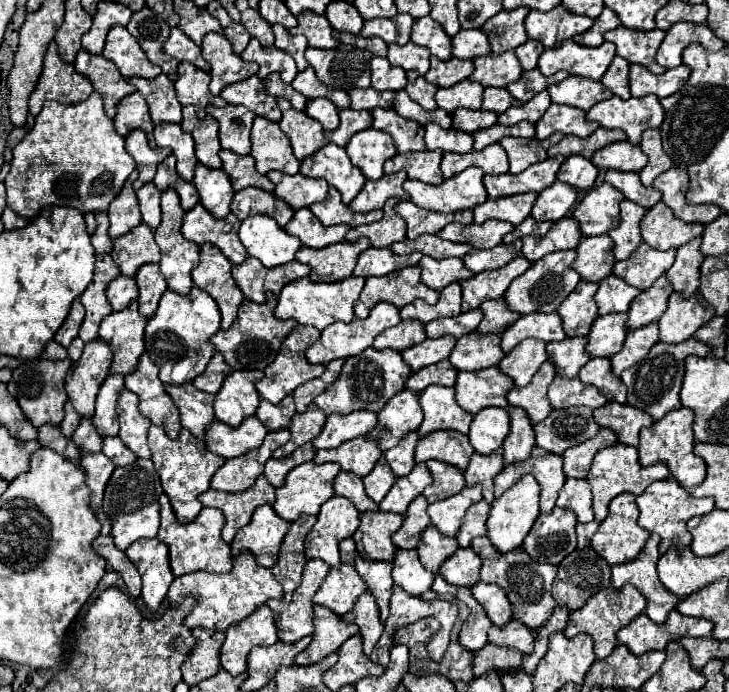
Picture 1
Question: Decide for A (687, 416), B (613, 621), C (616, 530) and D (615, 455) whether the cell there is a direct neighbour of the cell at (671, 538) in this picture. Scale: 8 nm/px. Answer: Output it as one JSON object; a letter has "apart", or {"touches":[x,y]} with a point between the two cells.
{"A":{"touches":[680,483]},"B":"apart","C":{"touches":[638,516]},"D":{"touches":[652,483]}}

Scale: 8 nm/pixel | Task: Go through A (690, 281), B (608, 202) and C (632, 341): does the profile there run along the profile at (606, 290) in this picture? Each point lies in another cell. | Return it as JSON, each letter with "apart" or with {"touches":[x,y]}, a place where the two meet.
{"A":"apart","B":"apart","C":"apart"}

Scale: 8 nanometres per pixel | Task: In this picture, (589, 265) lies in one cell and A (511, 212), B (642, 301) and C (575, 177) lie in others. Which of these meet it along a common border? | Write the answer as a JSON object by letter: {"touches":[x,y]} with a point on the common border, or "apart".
{"A":"apart","B":"apart","C":"apart"}

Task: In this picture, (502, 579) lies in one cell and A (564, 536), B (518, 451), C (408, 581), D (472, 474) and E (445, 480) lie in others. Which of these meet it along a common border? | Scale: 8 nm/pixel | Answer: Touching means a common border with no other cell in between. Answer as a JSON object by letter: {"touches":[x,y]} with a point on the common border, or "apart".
{"A":{"touches":[532,557]},"B":"apart","C":"apart","D":"apart","E":"apart"}

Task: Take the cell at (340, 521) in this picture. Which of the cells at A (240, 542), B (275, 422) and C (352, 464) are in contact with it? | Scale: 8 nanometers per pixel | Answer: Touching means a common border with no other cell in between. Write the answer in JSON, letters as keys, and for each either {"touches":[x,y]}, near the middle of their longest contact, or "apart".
{"A":"apart","B":"apart","C":"apart"}

